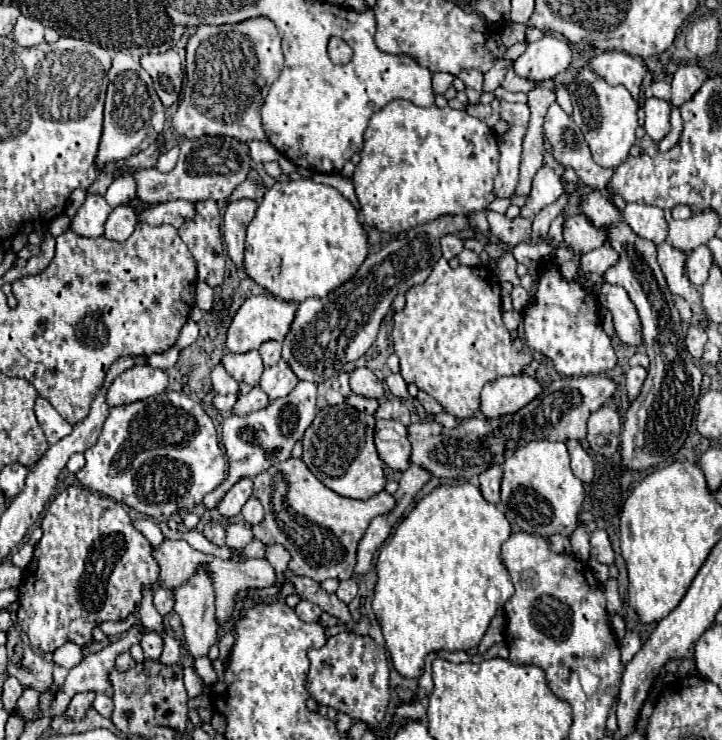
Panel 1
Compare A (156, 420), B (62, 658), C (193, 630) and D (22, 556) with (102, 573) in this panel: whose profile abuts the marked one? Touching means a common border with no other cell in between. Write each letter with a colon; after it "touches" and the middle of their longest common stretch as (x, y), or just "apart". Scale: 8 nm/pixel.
A: touches (100, 493)
B: touches (68, 642)
C: touches (173, 599)
D: touches (32, 556)

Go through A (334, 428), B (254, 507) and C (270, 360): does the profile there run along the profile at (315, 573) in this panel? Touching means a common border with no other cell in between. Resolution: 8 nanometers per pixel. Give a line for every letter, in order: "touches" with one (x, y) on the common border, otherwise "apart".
A: touches (334, 490)
B: touches (263, 510)
C: apart

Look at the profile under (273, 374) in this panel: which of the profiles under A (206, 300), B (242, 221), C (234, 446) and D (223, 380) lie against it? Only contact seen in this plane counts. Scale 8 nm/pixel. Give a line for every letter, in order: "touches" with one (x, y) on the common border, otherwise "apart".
A: apart
B: apart
C: touches (286, 394)
D: apart

